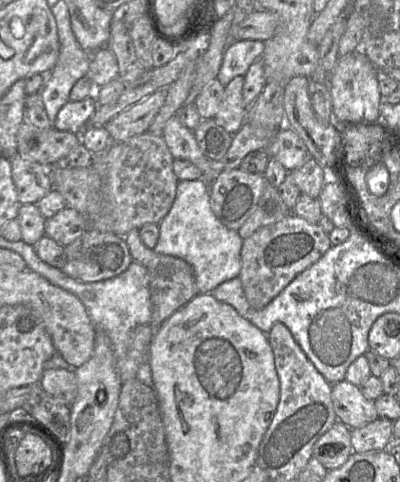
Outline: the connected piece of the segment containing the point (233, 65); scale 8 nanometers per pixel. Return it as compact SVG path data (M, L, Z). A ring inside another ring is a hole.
M240 40L228 43L217 75L221 85L226 86L233 78L245 76L249 67L259 59L265 48L260 40Z

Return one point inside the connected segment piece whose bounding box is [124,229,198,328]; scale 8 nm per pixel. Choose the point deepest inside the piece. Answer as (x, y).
(172, 284)

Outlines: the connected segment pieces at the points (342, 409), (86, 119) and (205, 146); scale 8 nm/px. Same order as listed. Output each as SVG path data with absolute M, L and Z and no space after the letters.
M346 380L332 385L331 400L337 420L350 429L363 427L379 418L374 401L366 398L359 387Z
M94 97L82 101L68 101L58 112L53 127L60 131L80 134L90 123L98 105Z
M201 119L193 134L201 151L214 163L223 159L233 140L214 119Z

